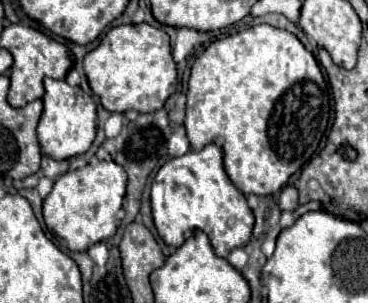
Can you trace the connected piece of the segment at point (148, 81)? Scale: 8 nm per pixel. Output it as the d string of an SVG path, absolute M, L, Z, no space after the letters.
M146 22L110 28L100 40L100 46L86 54L84 74L108 112L156 112L164 108L164 102L176 92L178 84L168 34Z

